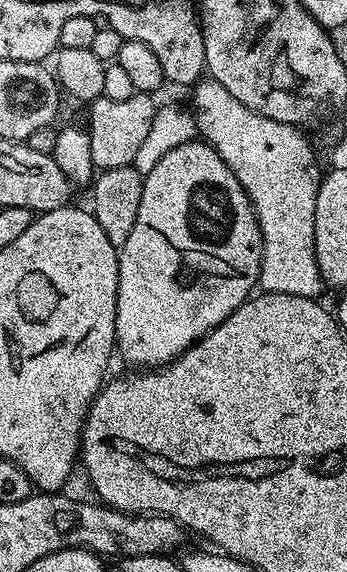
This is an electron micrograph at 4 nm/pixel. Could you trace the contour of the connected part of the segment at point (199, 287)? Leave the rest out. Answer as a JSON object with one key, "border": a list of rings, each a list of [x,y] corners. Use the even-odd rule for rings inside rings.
{"border":[[[195,139],[180,144],[168,151],[149,173],[143,174],[142,203],[138,203],[138,219],[124,245],[119,246],[120,266],[118,267],[118,291],[116,292],[116,349],[129,361],[132,367],[163,367],[174,358],[182,356],[194,342],[205,337],[211,329],[225,321],[243,301],[253,296],[260,280],[260,260],[262,259],[262,235],[256,222],[256,212],[252,209],[242,183],[234,179],[234,171],[222,163],[218,151],[209,147],[203,139]]]}

